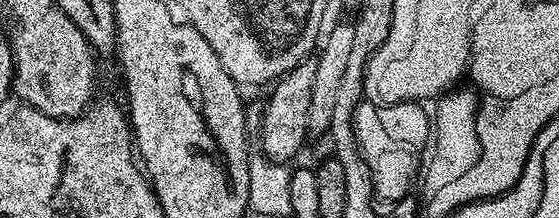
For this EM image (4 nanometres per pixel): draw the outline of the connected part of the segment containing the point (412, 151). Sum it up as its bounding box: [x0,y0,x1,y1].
[356,102,430,201]

